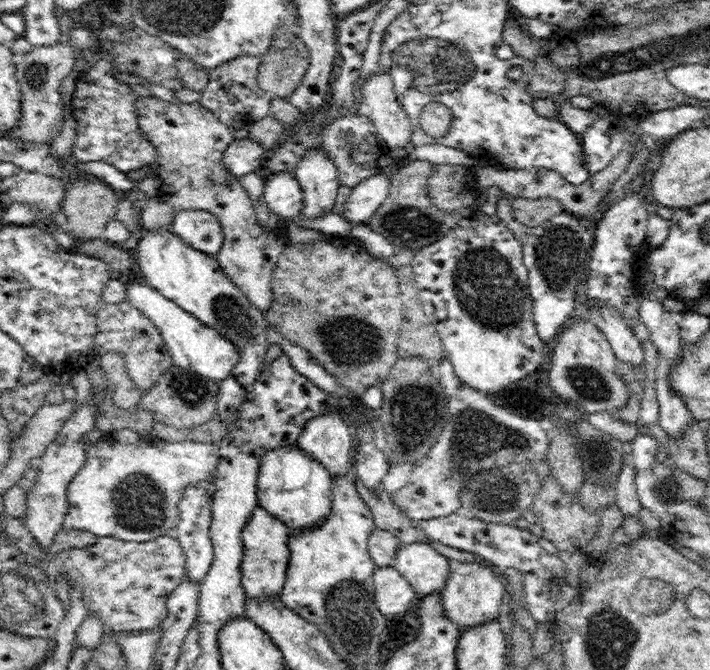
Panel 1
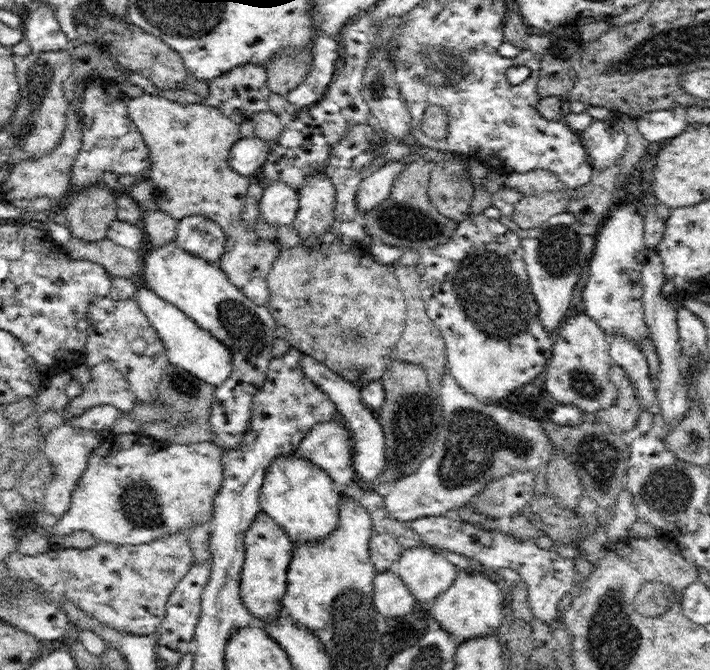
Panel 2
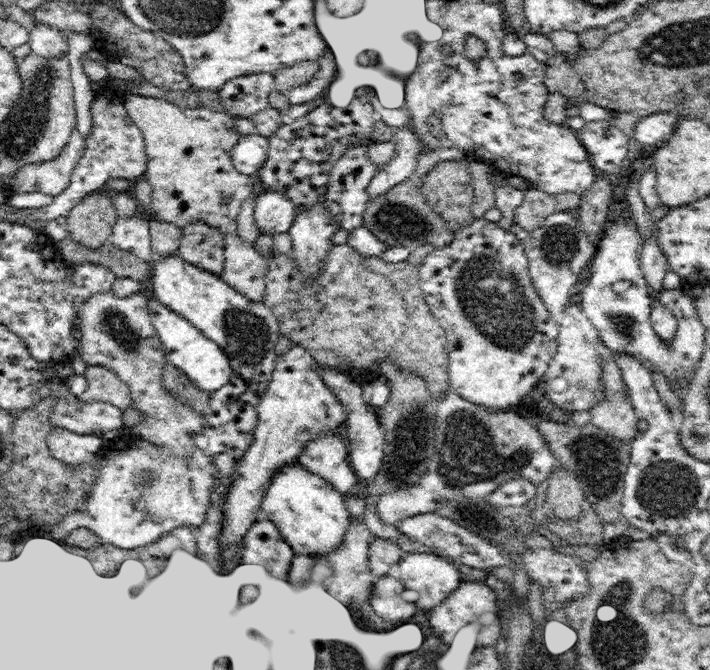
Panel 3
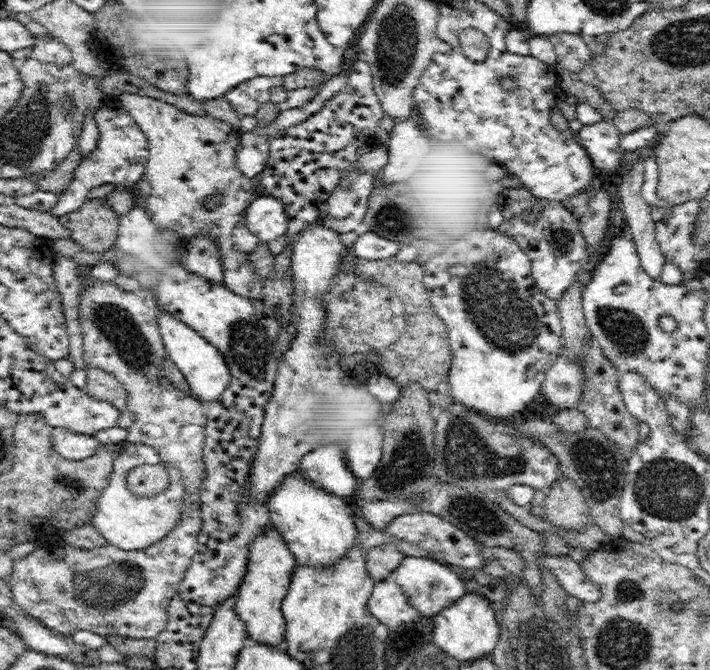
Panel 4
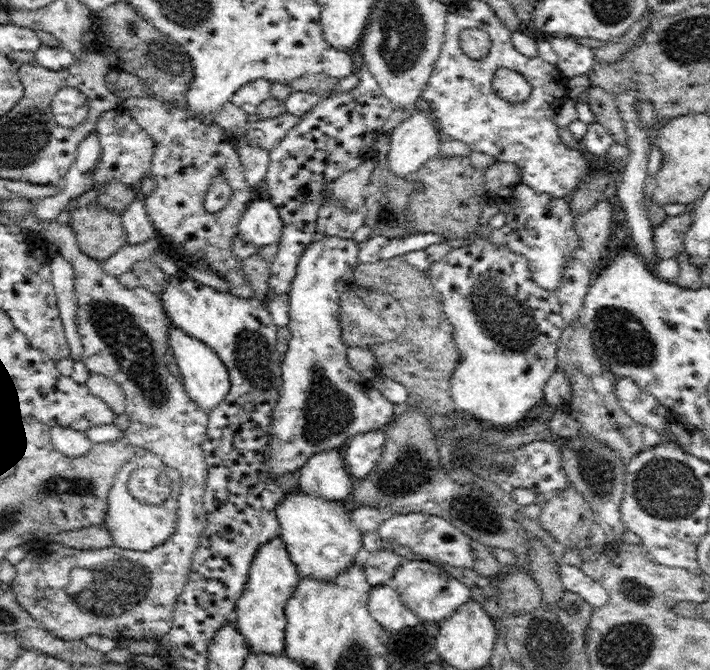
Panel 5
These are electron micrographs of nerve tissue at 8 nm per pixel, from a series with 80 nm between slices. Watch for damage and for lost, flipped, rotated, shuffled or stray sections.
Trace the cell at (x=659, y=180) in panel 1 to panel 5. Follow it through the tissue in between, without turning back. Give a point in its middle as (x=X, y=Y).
(x=696, y=153)

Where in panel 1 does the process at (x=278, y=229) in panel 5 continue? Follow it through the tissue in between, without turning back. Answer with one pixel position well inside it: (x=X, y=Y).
(x=283, y=195)

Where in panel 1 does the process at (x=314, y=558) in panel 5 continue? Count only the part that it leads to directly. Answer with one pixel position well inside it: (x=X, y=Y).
(x=292, y=485)

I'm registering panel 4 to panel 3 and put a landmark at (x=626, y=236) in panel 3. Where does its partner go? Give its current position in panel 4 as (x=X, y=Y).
(x=626, y=236)

